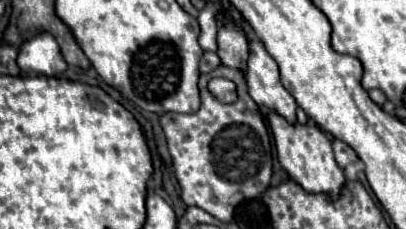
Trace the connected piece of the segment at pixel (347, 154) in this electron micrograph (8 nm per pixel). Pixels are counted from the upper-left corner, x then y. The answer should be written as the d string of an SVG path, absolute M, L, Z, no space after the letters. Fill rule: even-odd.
M337 138L333 140L333 150L335 150L335 160L337 160L337 164L339 164L341 168L345 168L347 164L351 164L351 162L357 160L355 150L353 150L349 144L345 144L345 142L337 140Z

